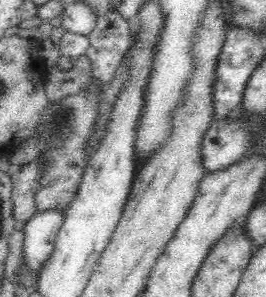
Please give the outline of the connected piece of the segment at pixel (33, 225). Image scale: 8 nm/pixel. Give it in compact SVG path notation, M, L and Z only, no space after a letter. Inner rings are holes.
M57 207L37 211L24 227L23 259L32 269L32 273L38 273L40 265L46 262L48 255L54 249L56 234L62 225L65 211Z

